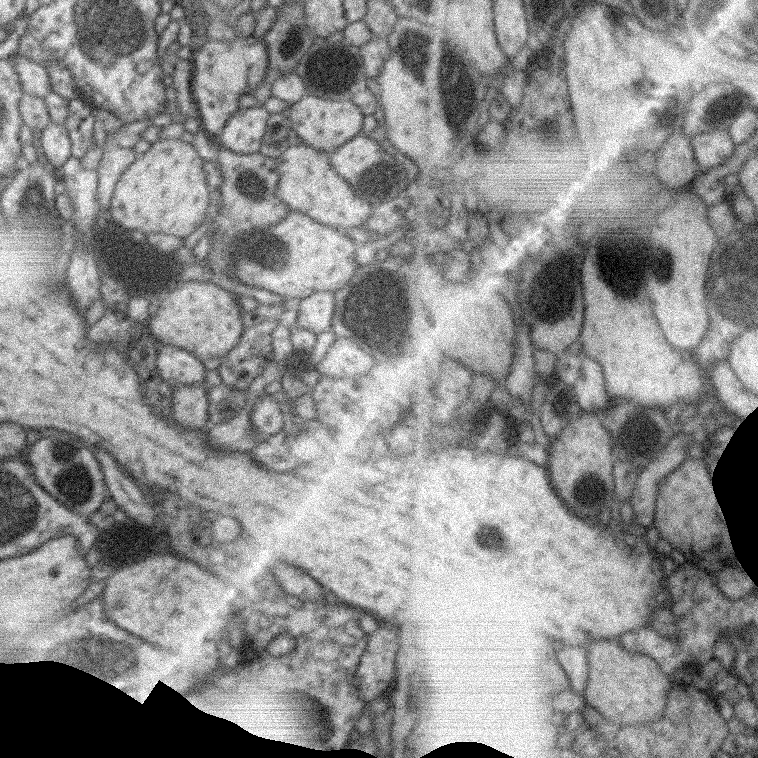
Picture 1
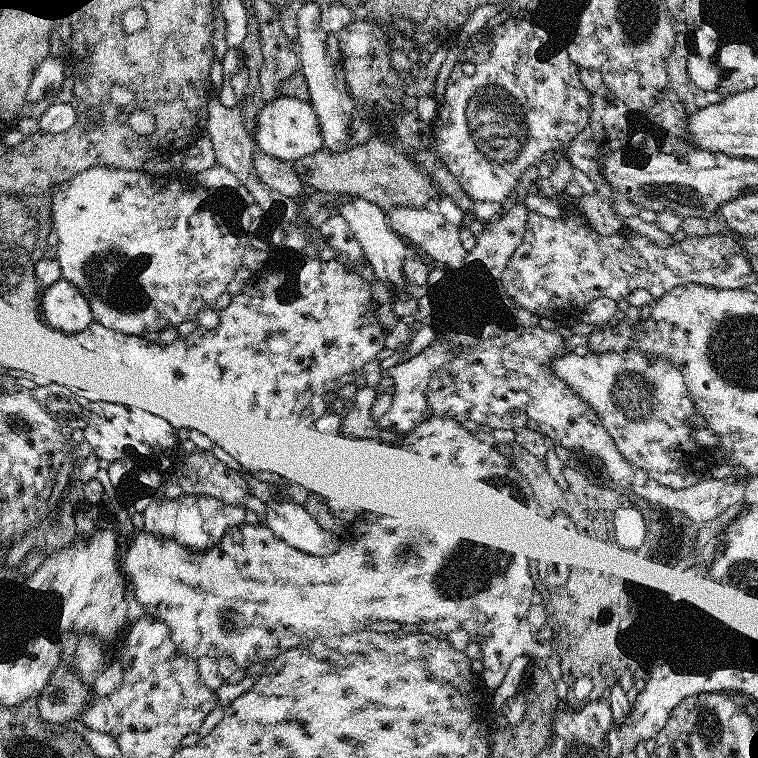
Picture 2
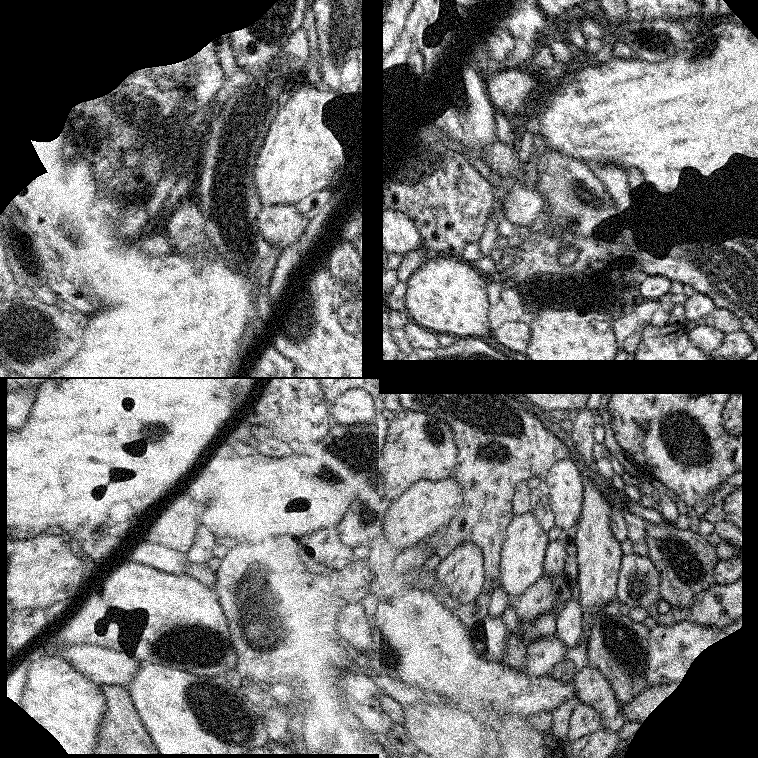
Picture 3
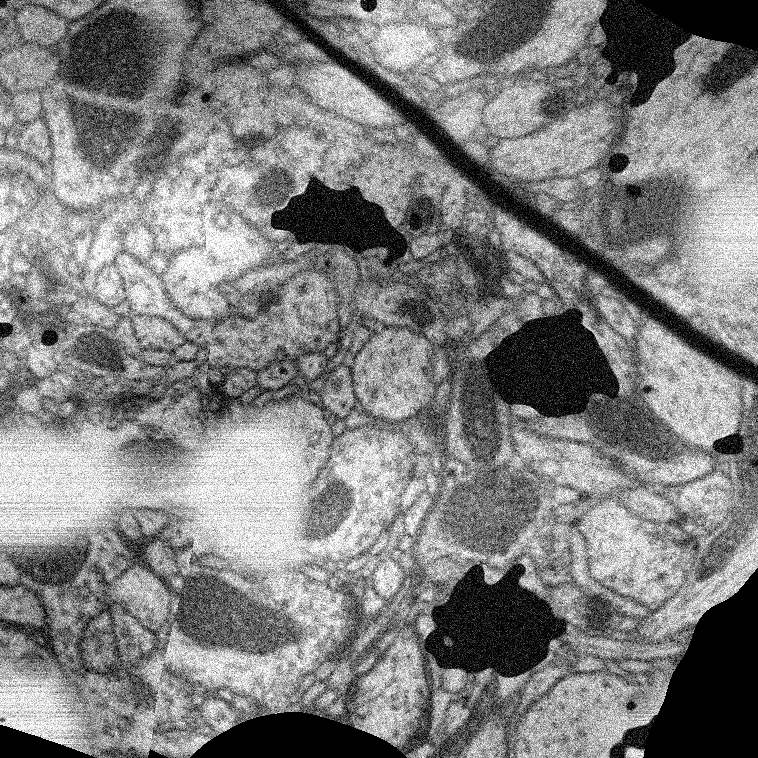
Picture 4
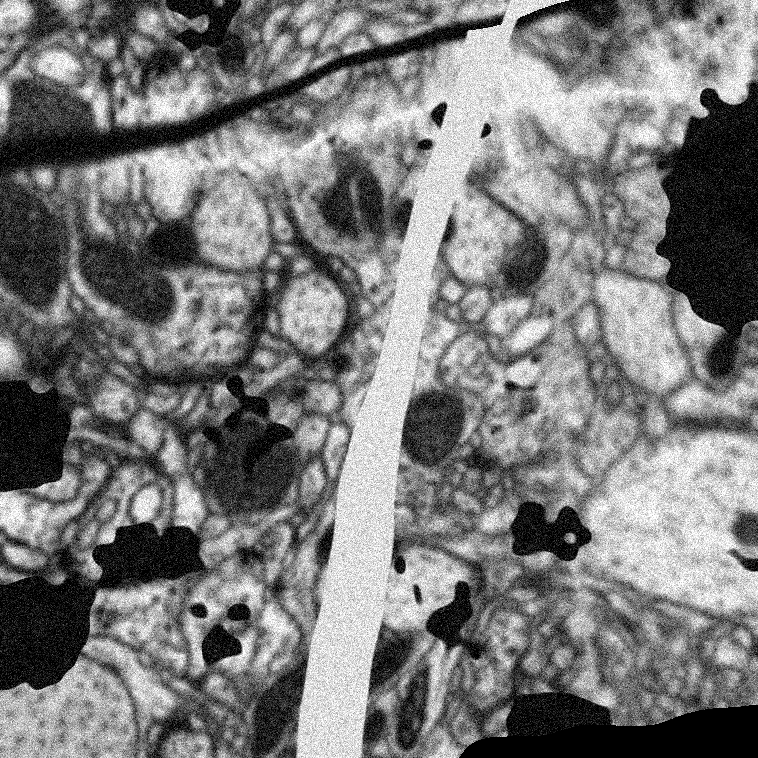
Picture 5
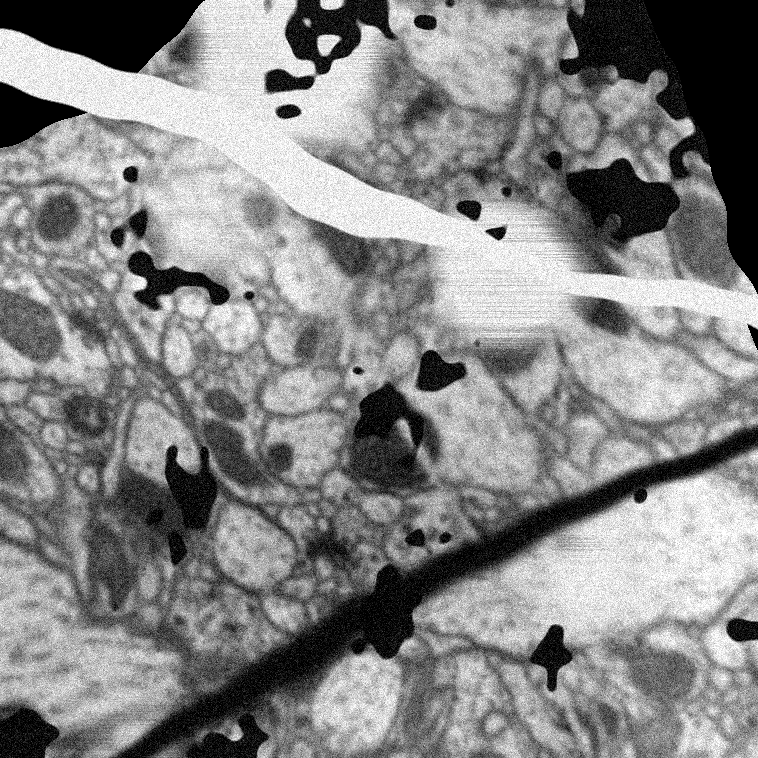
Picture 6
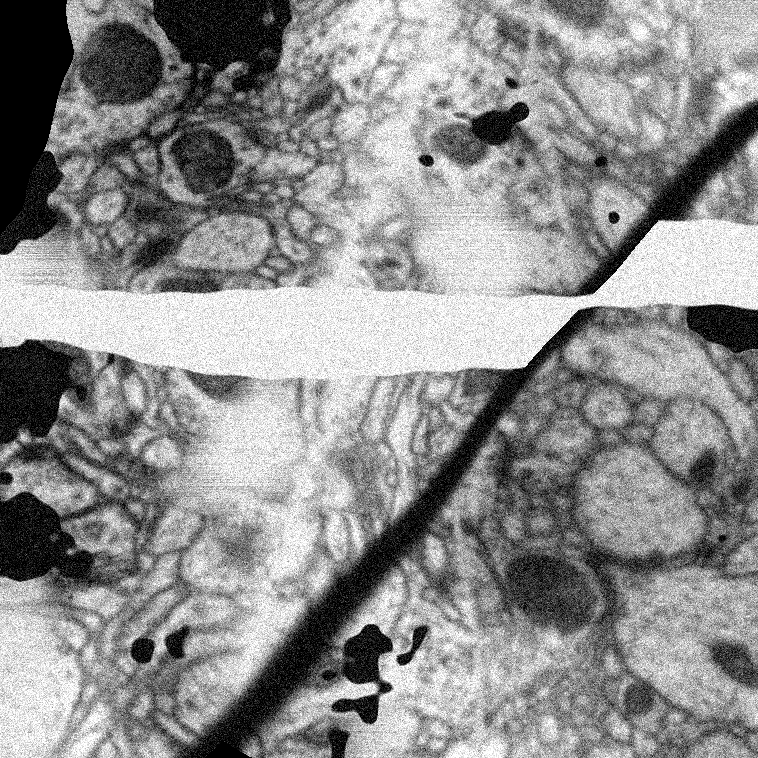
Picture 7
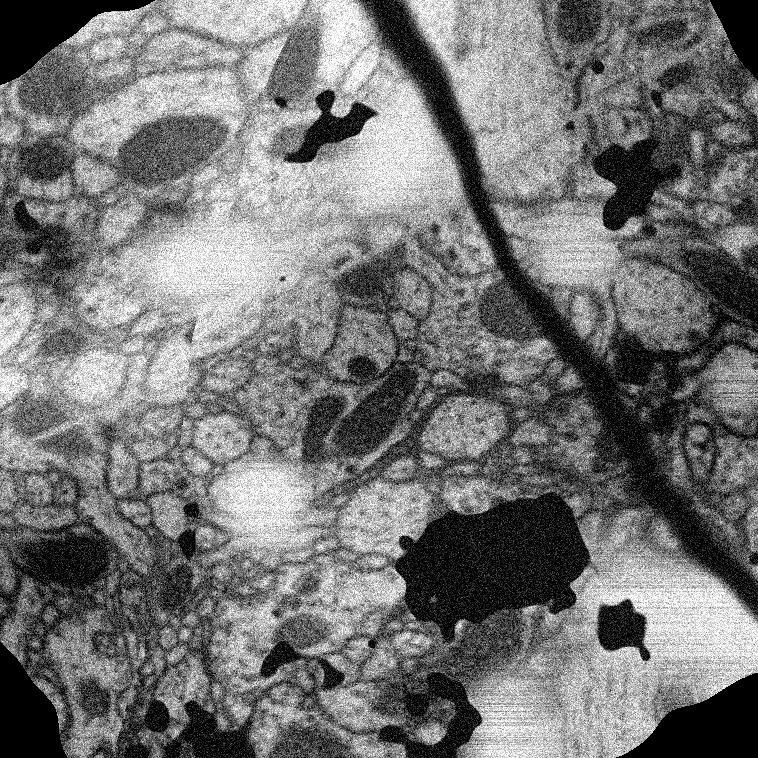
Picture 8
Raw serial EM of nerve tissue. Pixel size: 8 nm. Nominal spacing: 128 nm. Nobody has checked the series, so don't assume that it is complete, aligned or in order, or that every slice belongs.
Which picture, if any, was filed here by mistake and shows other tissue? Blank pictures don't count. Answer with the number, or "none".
2

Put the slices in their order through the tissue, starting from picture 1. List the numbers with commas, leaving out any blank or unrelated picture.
1, 6, 3, 8, 5, 4, 7

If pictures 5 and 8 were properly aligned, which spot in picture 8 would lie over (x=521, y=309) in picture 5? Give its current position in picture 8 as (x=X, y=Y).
(x=405, y=279)

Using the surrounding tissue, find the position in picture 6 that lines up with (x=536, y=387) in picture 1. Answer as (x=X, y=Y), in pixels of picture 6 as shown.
(x=556, y=450)

